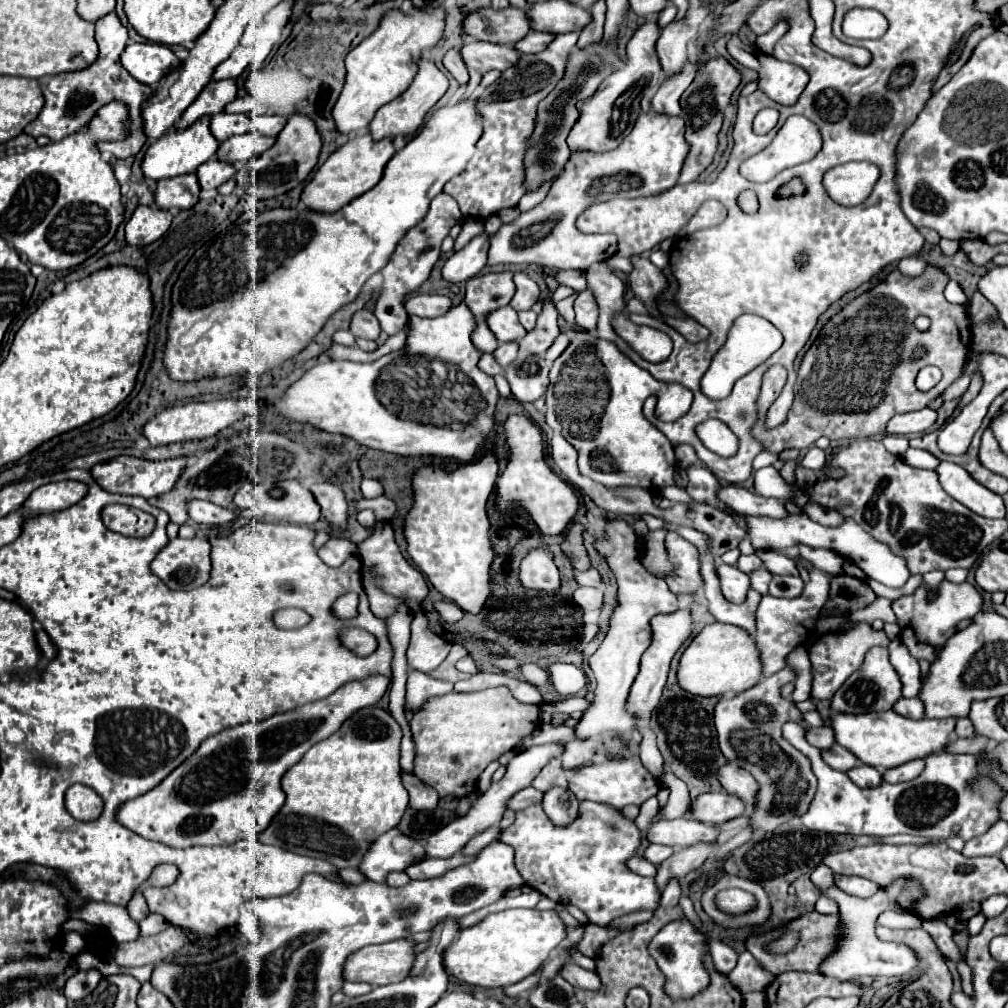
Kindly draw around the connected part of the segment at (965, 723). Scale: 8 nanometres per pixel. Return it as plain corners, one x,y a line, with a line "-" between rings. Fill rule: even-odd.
957,719
955,733
957,733
957,737
963,737
963,739
969,739
969,737
975,737
977,735
971,719

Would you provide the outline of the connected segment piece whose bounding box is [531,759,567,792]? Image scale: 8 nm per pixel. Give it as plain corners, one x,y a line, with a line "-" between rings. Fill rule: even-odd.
553,759
531,783
535,789
545,792
551,785
559,785
559,787
567,787
565,781
565,771
561,767
561,759

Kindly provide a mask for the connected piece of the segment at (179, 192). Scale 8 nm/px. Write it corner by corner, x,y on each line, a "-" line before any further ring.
195,173
161,179
155,185
155,203
161,209
189,209
199,201
199,183

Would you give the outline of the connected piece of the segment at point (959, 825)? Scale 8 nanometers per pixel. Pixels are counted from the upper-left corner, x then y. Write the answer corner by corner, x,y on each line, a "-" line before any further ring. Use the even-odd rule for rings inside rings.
787,721
783,725
783,737
809,757
813,773
819,779
817,795
809,811
801,817
803,825
813,831
827,831
837,835
897,835
909,833
927,839
951,839
961,837
969,841
983,835
997,821
997,801
1003,791
989,779
979,779
973,789
965,787
967,779
977,777
977,765
973,755
935,753
925,759
925,769
919,777
907,783
881,783
871,789
861,789
845,773
827,767
819,755
819,749
805,741
801,725

